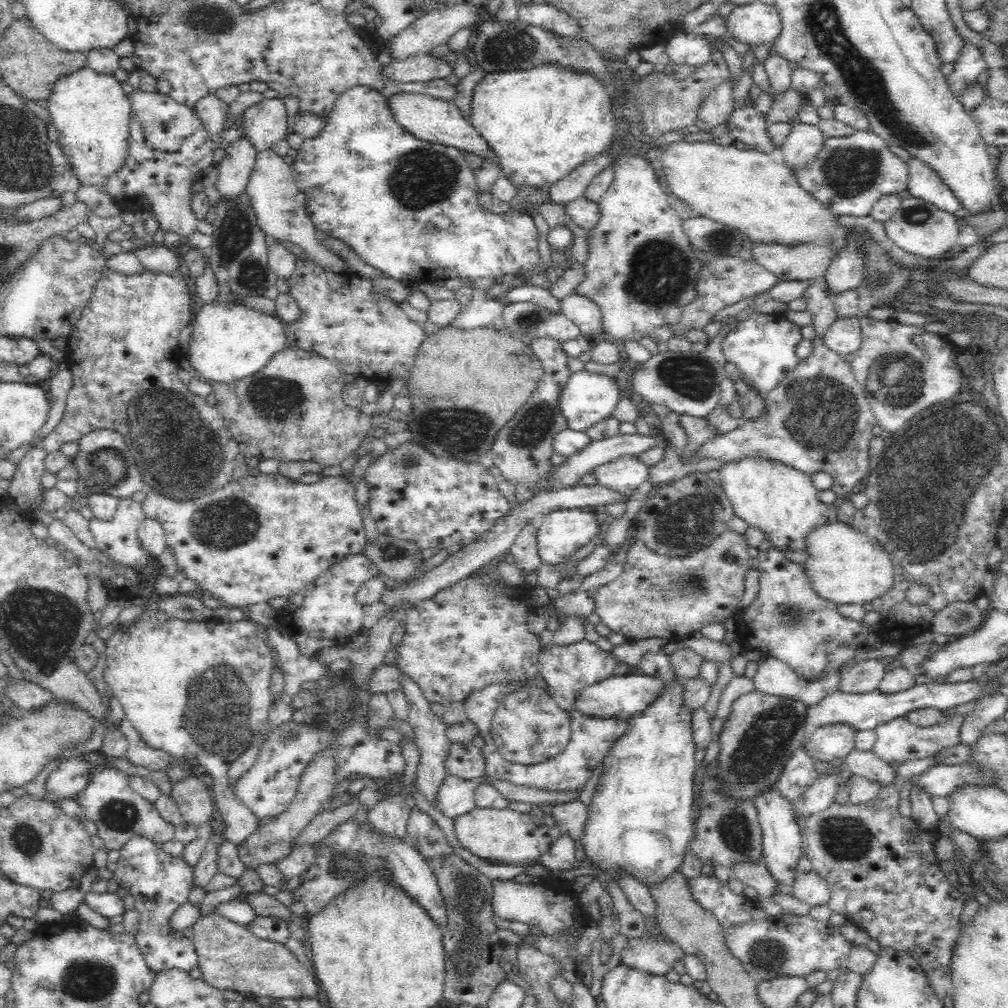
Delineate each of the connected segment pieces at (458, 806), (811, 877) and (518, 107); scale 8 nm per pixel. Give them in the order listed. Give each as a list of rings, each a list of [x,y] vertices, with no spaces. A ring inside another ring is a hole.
[[[446,776],[438,792],[438,810],[453,819],[474,810],[477,785],[477,781]]]
[[[813,870],[797,872],[793,878],[793,898],[814,906],[827,904],[829,899],[829,886],[827,882]]]
[[[544,62],[526,70],[485,74],[474,88],[469,122],[492,146],[500,159],[501,174],[512,183],[518,187],[551,185],[585,160],[608,150],[617,127],[612,100],[605,82],[593,72],[575,70],[557,62]]]

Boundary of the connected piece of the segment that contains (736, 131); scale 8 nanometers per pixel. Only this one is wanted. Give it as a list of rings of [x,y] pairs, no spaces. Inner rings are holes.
[[[746,98],[744,104],[732,105],[732,112],[723,124],[734,141],[748,144],[752,151],[768,155],[780,147],[770,139],[765,116],[756,110],[750,98]]]

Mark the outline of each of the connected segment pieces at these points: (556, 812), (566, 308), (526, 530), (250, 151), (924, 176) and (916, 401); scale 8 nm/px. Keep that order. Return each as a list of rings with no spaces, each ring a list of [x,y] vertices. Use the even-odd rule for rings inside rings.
[[[579,800],[559,804],[550,809],[550,814],[554,824],[558,826],[561,835],[572,837],[574,840],[581,838],[586,826],[589,807]]]
[[[573,292],[564,296],[561,301],[562,314],[580,327],[580,334],[590,336],[602,331],[601,310],[588,297]]]
[[[535,521],[525,525],[509,552],[514,555],[514,567],[518,568],[522,574],[530,574],[530,572],[536,572],[542,568],[543,563],[537,548]]]
[[[241,131],[238,141],[230,142],[226,156],[216,166],[219,170],[216,188],[222,198],[232,198],[245,191],[257,152],[246,132]]]
[[[911,158],[907,164],[910,169],[908,190],[913,198],[924,200],[952,215],[965,209],[965,205],[955,197],[954,191],[927,164],[915,158]]]
[[[859,316],[858,322],[862,331],[861,346],[854,353],[842,357],[849,364],[854,380],[857,380],[870,396],[869,403],[877,424],[883,428],[879,438],[890,438],[891,433],[884,431],[886,428],[898,430],[928,404],[934,404],[934,400],[940,402],[946,398],[954,398],[956,394],[960,394],[958,390],[964,390],[964,376],[956,365],[956,346],[945,336],[930,333],[924,327],[899,323],[892,318],[878,320],[869,316]]]

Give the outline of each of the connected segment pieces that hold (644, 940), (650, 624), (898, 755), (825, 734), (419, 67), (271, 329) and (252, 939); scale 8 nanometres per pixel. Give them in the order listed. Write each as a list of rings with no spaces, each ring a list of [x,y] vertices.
[[[655,914],[646,915],[644,923],[640,936],[628,938],[628,944],[621,951],[621,962],[664,976],[672,970],[672,964],[682,962],[686,954],[662,932]]]
[[[732,530],[724,531],[709,548],[694,552],[686,557],[670,559],[656,555],[638,541],[628,544],[631,550],[627,555],[627,564],[616,580],[598,588],[594,596],[594,612],[602,619],[612,632],[623,634],[629,642],[646,640],[646,638],[663,638],[668,642],[682,642],[687,634],[701,630],[704,626],[724,623],[730,612],[736,609],[744,593],[745,577],[751,570],[748,560],[748,544],[744,533]]]
[[[894,718],[894,720],[879,724],[874,730],[877,738],[871,751],[882,762],[895,766],[896,769],[900,768],[902,764],[910,762],[910,760],[932,757],[933,754],[938,754],[944,748],[952,748],[952,746],[958,746],[962,743],[959,719],[951,723],[941,723],[934,727],[917,727],[905,718]]]
[[[846,723],[822,725],[810,729],[804,747],[815,760],[845,759],[855,749],[858,731]]]
[[[424,53],[404,57],[404,60],[393,60],[385,66],[385,74],[401,82],[430,81],[446,79],[454,74],[452,68],[451,62],[444,58]]]
[[[215,299],[193,314],[186,357],[198,369],[202,380],[235,381],[258,372],[271,356],[285,349],[285,325],[276,315],[247,308],[242,302]]]
[[[218,911],[202,915],[191,926],[191,933],[198,951],[201,978],[221,991],[236,990],[247,998],[255,996],[266,996],[274,1000],[309,998],[325,1003],[325,995],[318,980],[284,943],[257,937],[246,925],[236,924]]]

